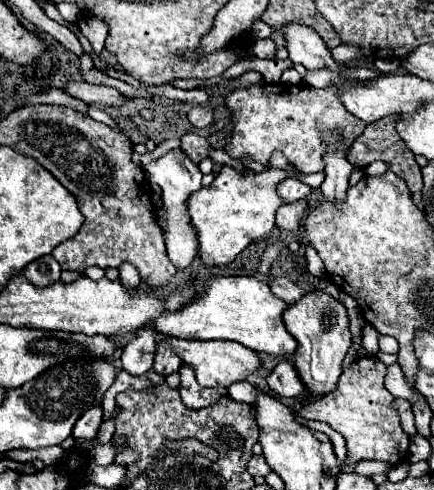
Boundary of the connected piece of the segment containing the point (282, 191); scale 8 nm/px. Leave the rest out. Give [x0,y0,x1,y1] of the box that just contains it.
[279,177,311,203]

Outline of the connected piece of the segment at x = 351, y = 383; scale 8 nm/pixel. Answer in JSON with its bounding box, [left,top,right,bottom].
[299,357,409,473]

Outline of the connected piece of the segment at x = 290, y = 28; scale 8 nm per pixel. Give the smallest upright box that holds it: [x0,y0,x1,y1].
[281,23,345,71]

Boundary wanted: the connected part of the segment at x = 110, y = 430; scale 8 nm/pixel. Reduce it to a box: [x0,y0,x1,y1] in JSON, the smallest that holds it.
[97,418,115,445]

